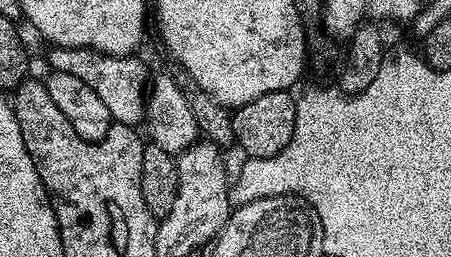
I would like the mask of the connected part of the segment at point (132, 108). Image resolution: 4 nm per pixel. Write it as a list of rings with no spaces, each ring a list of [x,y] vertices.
[[[56,45],[48,48],[47,61],[50,68],[57,73],[77,75],[77,79],[85,79],[93,91],[109,107],[112,122],[121,125],[138,126],[145,117],[145,98],[149,92],[149,76],[147,69],[138,61],[138,56],[110,57],[92,49],[77,49]]]

